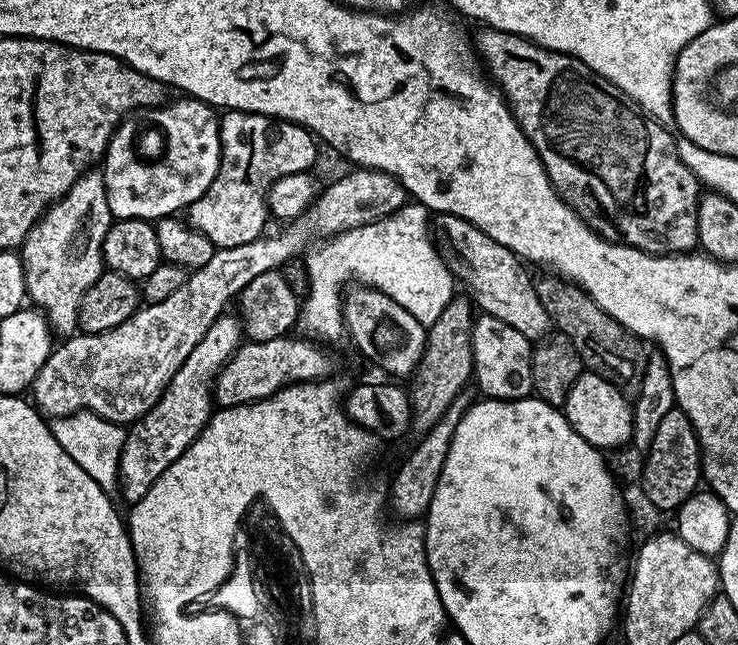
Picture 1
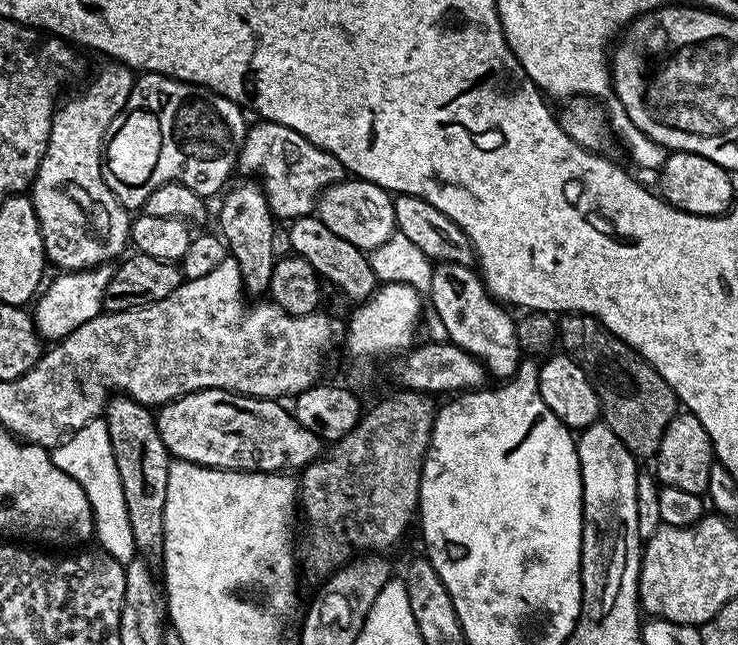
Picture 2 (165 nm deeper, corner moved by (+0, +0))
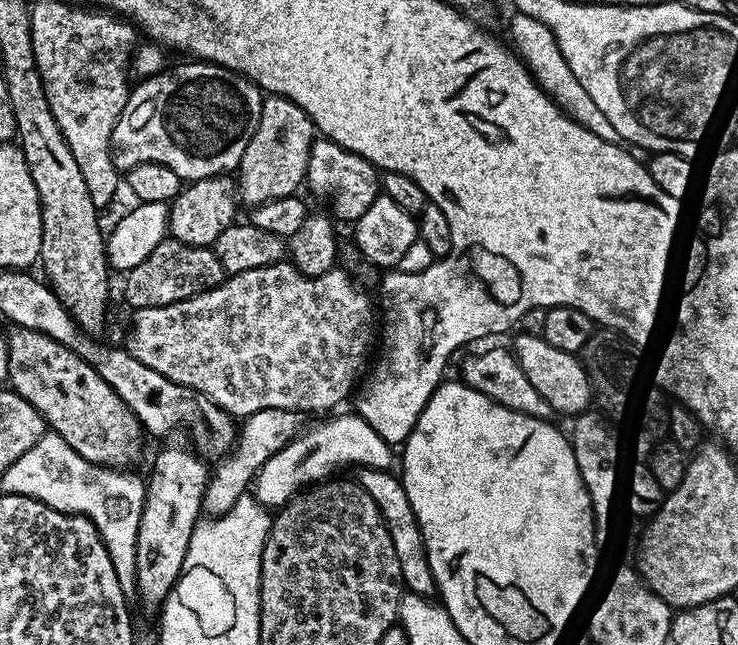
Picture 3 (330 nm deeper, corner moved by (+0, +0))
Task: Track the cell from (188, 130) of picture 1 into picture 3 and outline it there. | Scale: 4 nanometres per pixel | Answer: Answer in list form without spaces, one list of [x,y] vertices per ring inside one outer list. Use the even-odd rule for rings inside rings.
[[[207,62],[188,63],[192,64],[169,67],[155,76],[141,79],[141,84],[129,91],[126,106],[112,131],[112,158],[117,169],[127,170],[139,164],[161,164],[170,166],[170,170],[174,170],[174,174],[178,174],[184,182],[239,169],[242,154],[246,154],[246,146],[260,117],[262,93],[248,77],[231,72],[229,68]]]

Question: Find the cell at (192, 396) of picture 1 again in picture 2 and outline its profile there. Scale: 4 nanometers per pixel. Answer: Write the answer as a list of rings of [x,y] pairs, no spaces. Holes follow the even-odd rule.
[[[255,179],[245,180],[248,180],[245,184],[234,185],[235,183],[233,183],[223,193],[225,196],[224,201],[220,204],[218,232],[227,243],[231,259],[238,262],[245,293],[252,295],[253,292],[256,298],[260,298],[263,297],[260,296],[263,292],[265,295],[269,291],[272,282],[272,268],[278,259],[276,244],[272,241],[276,236],[275,226],[277,227],[277,225],[274,223],[268,199],[264,197],[263,187],[257,181],[256,184],[252,181]]]

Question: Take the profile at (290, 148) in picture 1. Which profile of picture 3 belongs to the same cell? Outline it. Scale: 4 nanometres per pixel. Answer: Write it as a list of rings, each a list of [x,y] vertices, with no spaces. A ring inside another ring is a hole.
[[[316,138],[312,141],[312,149],[308,154],[306,188],[316,196],[328,196],[335,219],[348,220],[348,222],[354,222],[364,213],[376,201],[381,191],[375,164],[327,138]]]

